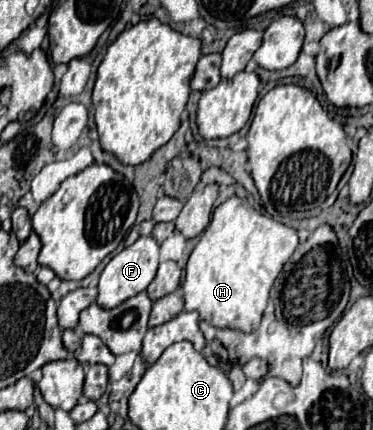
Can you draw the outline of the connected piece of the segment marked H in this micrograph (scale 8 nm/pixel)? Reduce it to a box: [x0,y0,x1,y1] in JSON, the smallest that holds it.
[183,196,299,332]

